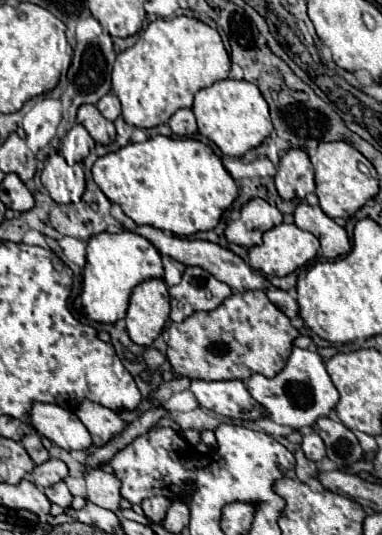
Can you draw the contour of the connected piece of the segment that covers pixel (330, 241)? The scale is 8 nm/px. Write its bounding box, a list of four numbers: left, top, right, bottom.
[293,203,351,259]

